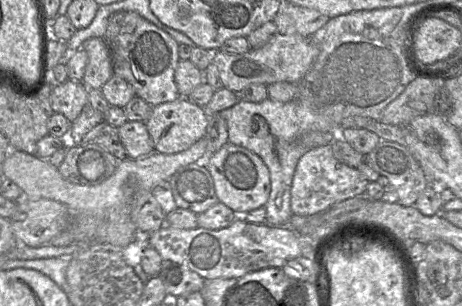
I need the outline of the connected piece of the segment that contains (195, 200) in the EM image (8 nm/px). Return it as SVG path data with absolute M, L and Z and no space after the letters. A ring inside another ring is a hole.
M204 162L179 168L168 182L177 208L201 214L219 202L213 179Z

